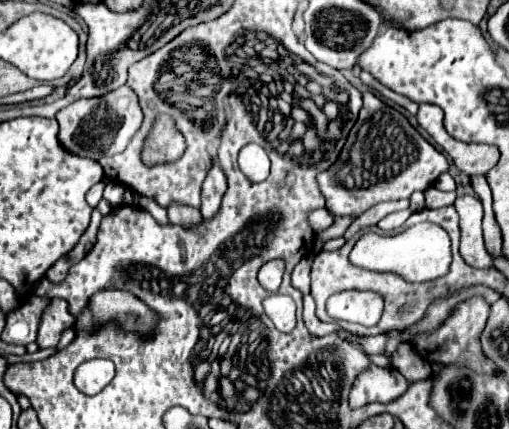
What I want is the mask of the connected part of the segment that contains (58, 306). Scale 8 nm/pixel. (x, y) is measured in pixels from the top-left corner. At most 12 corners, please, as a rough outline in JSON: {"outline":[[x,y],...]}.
{"outline":[[50,299],[40,317],[38,347],[50,349],[74,325],[64,299]]}

